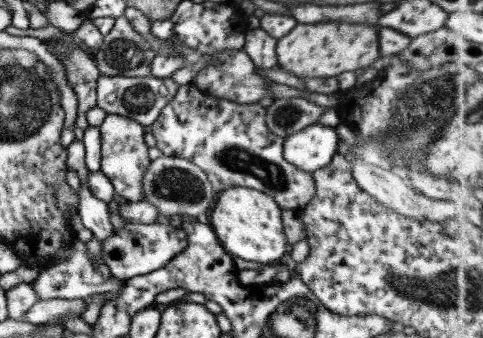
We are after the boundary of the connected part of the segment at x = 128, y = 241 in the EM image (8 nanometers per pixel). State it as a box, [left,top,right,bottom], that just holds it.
[99,196,188,281]

